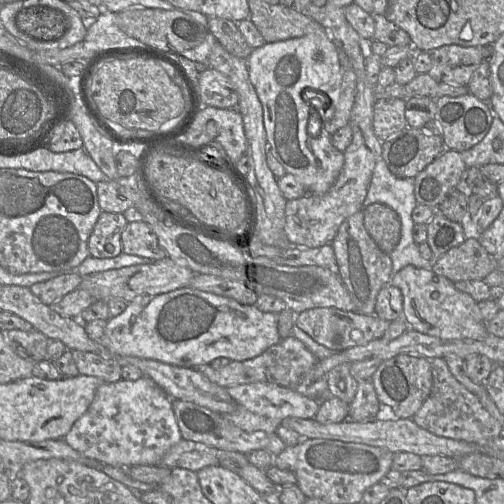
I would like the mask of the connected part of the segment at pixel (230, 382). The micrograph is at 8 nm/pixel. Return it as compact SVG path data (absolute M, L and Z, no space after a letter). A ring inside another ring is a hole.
M293 335L268 348L261 355L245 360L231 361L228 365L215 369L210 364L197 366L195 369L211 382L222 387L237 386L256 382L272 383L284 387L296 388L306 381L307 375L319 360Z

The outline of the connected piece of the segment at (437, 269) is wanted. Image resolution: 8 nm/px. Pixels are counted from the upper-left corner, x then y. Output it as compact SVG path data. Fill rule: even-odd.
M475 238L451 248L437 259L432 271L450 281L483 280L496 269L493 258Z

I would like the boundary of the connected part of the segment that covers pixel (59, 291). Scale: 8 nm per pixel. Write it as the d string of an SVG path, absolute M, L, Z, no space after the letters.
M73 270L60 273L47 281L35 283L29 289L42 303L50 306L69 292L77 289L81 280L82 276Z

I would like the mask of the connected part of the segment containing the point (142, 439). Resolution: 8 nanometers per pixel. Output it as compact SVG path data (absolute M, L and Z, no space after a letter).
M151 378L120 379L102 383L87 411L63 438L85 458L100 463L130 468L157 465L165 453L182 440L171 398Z

